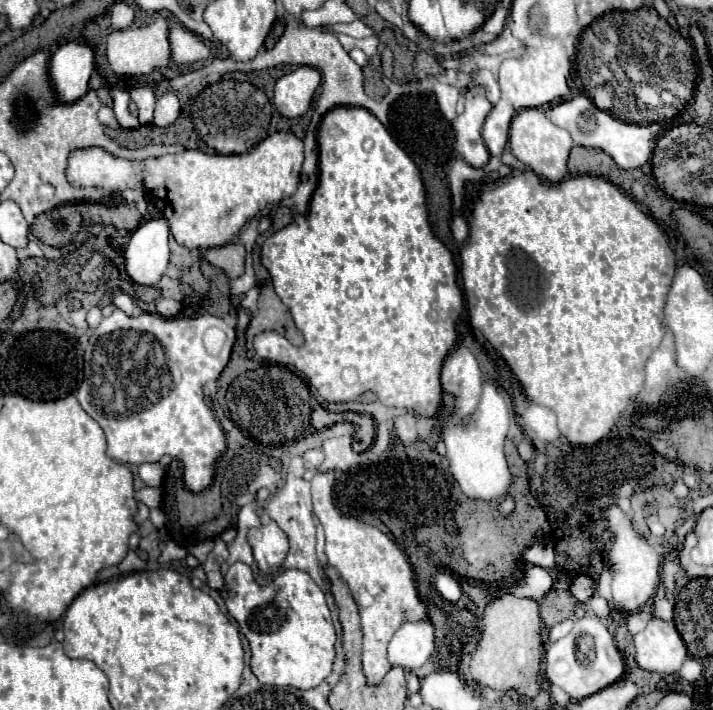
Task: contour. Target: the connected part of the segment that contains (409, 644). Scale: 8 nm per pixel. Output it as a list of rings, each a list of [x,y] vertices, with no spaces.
[[[406,619],[388,645],[388,659],[392,665],[416,669],[434,649],[434,625],[428,619]]]

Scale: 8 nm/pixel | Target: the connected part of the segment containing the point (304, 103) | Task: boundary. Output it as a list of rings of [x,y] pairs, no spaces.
[[[300,67],[274,85],[274,105],[286,117],[300,117],[308,111],[314,91],[320,85],[320,73],[314,67]]]

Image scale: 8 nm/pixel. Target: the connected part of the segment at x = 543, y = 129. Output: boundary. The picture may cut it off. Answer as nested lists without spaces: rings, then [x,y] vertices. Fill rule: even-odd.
[[[528,107],[522,109],[510,123],[510,135],[508,135],[508,143],[510,149],[514,153],[516,159],[520,159],[524,165],[528,165],[534,173],[538,173],[540,177],[544,177],[546,181],[560,181],[568,175],[566,169],[566,161],[568,161],[568,153],[572,149],[572,139],[568,135],[568,131],[556,127],[542,109],[538,107]]]

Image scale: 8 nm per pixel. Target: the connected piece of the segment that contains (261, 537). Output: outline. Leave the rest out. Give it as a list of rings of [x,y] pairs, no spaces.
[[[268,519],[268,523],[260,527],[250,529],[248,543],[254,551],[254,559],[260,571],[270,571],[270,569],[280,567],[288,553],[288,537],[272,519]]]

